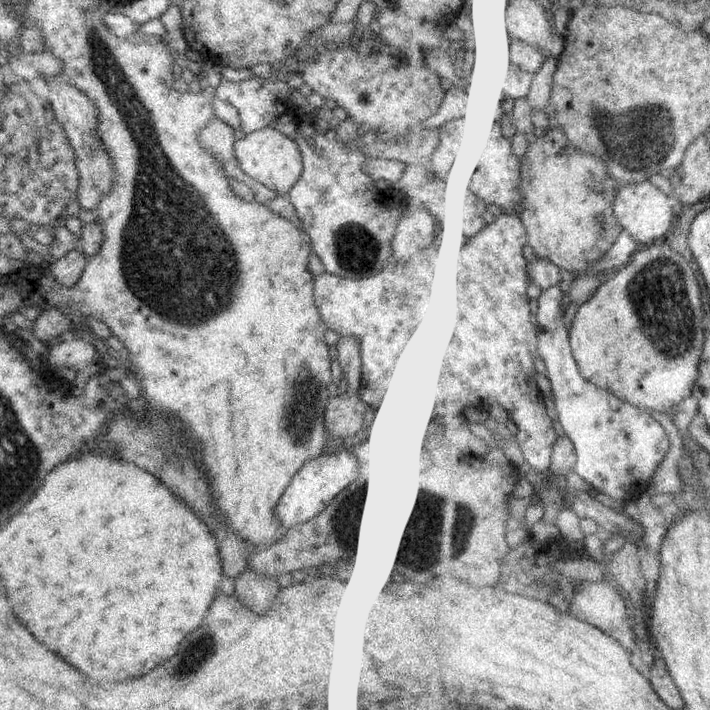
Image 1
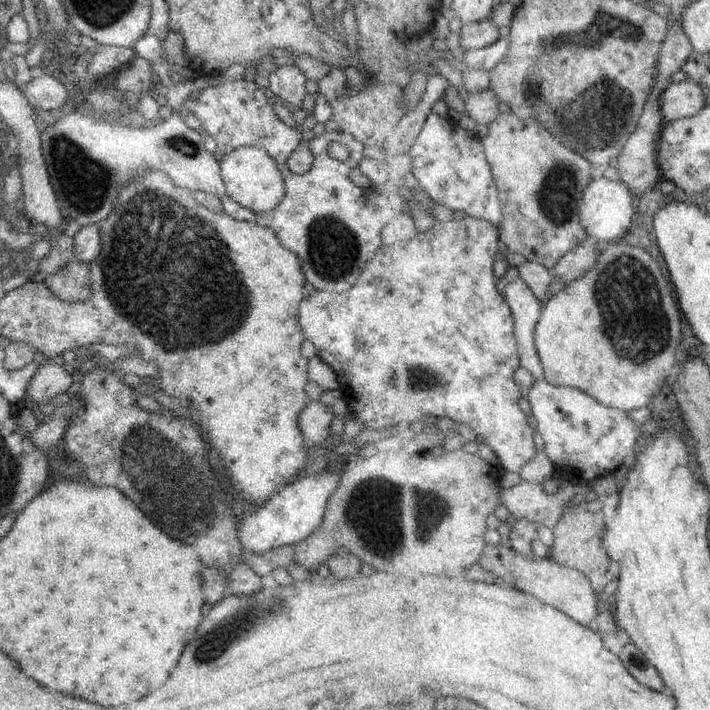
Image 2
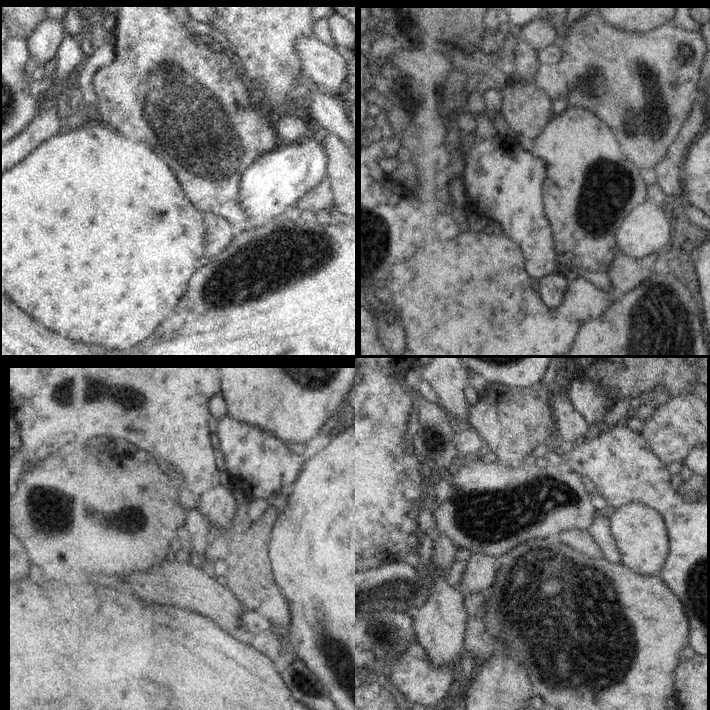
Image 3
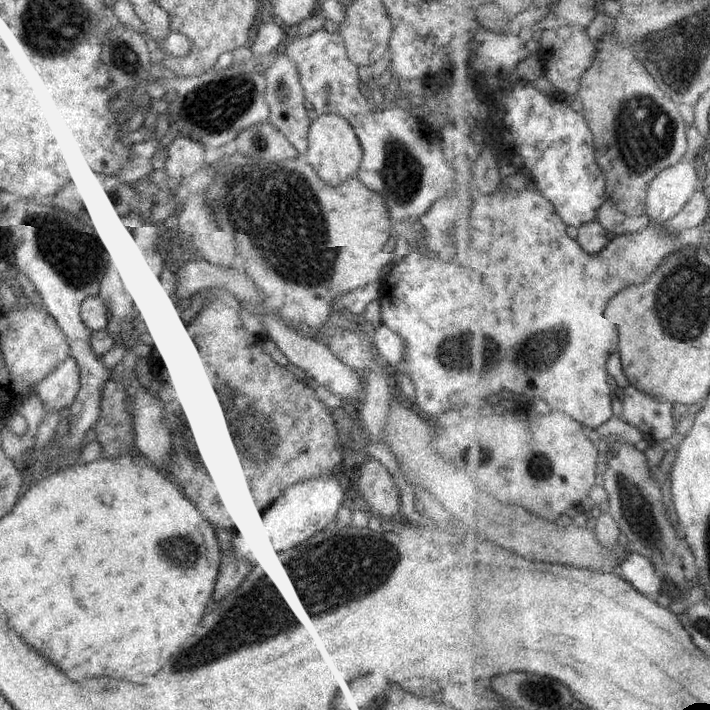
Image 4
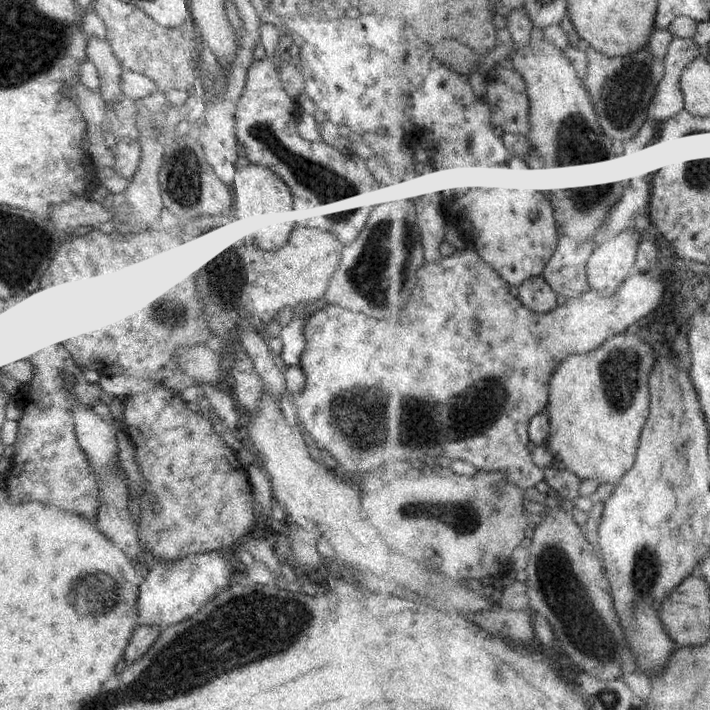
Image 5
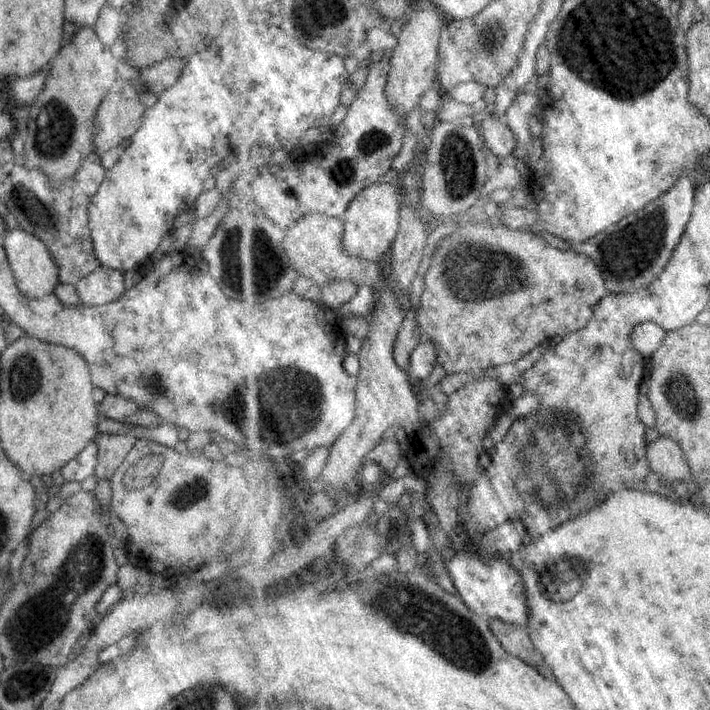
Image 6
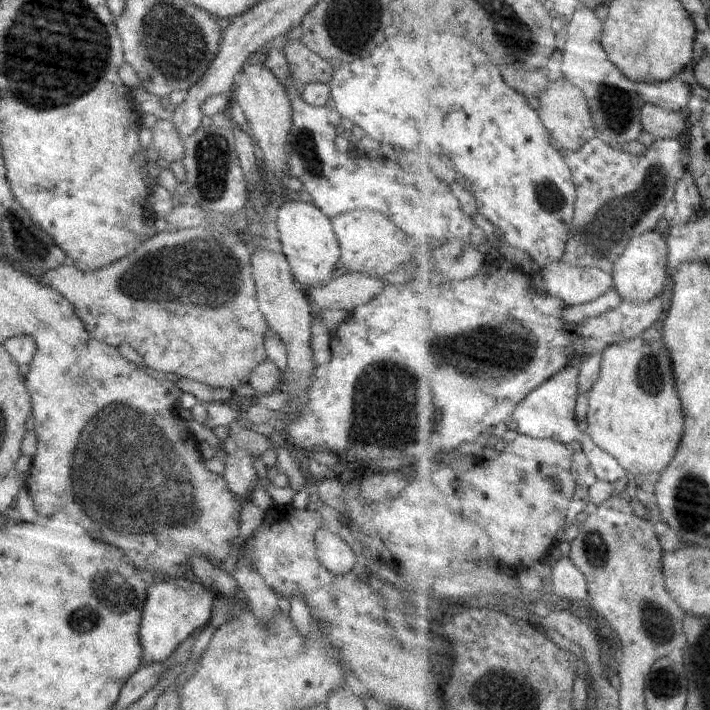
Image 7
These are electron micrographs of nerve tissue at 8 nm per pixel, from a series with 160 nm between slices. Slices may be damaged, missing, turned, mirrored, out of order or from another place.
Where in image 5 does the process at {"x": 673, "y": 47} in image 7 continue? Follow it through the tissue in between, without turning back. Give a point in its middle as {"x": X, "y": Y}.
{"x": 619, "y": 21}

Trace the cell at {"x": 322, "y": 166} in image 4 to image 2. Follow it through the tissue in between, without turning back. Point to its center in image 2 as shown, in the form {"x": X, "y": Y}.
{"x": 251, "y": 177}

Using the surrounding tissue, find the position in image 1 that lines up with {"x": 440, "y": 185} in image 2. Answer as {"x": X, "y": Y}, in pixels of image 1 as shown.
{"x": 481, "y": 188}

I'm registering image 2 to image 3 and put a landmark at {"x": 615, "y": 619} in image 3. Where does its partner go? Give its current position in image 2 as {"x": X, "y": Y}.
{"x": 236, "y": 270}

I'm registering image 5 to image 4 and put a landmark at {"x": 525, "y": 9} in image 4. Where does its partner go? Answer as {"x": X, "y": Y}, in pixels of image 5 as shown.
{"x": 462, "y": 44}

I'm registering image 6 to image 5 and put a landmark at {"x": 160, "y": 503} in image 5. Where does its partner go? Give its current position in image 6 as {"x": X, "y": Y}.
{"x": 485, "y": 479}

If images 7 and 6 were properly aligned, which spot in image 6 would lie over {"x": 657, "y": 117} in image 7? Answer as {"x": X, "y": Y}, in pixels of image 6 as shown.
{"x": 9, "y": 126}

